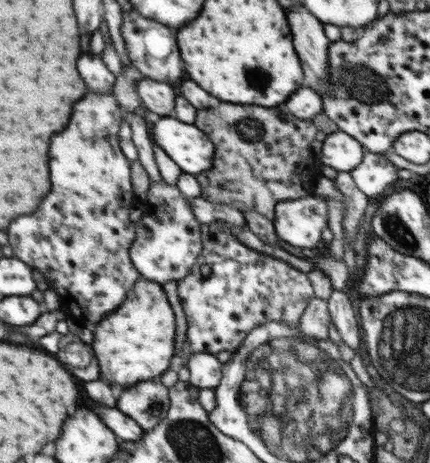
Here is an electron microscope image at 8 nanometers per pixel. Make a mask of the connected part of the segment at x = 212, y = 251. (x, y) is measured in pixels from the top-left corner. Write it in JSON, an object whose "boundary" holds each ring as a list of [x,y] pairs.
{"boundary":[[[220,221],[202,224],[202,252],[188,276],[177,281],[179,297],[188,324],[186,336],[190,342],[192,354],[215,355],[224,350],[235,352],[250,332],[270,321],[282,321],[294,327],[299,324],[302,313],[315,296],[306,272],[295,269],[284,260],[249,248],[234,235],[233,226],[231,231],[223,224]]]}

